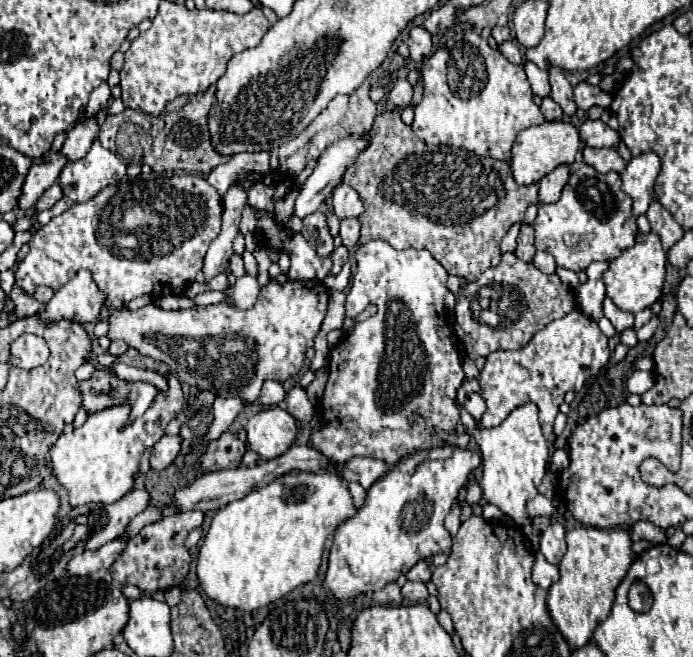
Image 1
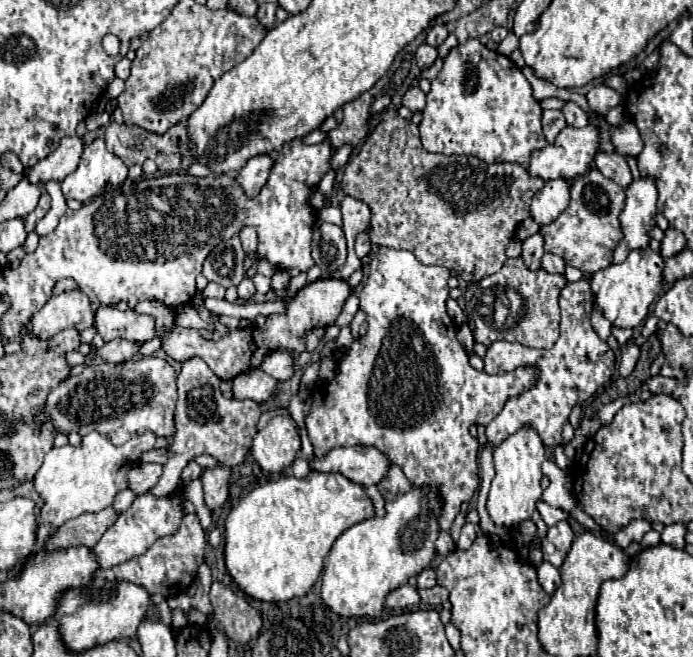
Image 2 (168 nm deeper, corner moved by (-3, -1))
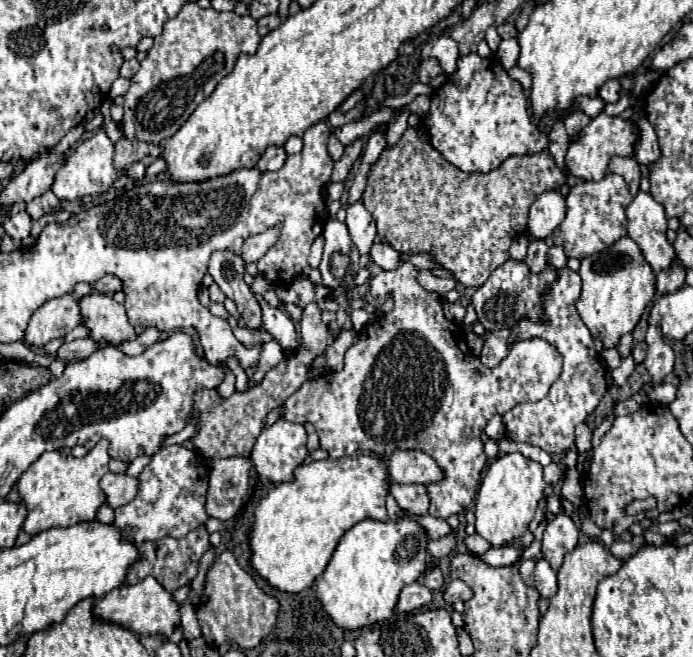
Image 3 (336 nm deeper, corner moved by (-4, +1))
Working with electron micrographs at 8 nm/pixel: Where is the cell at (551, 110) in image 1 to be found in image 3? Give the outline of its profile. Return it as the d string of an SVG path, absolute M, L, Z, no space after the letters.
M557 121L549 133L549 153L553 155L559 169L565 169L567 147L569 147L569 135L563 127L563 121Z

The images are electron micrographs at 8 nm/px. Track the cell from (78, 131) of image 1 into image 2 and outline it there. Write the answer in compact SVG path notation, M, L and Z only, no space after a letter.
M78 135L62 137L56 151L50 157L44 157L42 161L38 161L28 173L24 173L24 177L30 181L44 181L44 183L50 179L62 181L66 175L70 175L78 167L82 151L84 151L82 137Z

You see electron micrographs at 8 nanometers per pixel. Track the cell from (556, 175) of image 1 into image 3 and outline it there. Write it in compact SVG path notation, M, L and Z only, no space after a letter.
M547 191L539 195L529 213L529 233L535 239L547 239L563 221L565 197L559 191Z

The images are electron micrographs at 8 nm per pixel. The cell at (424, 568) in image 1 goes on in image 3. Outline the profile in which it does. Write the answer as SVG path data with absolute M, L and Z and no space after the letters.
M433 569L433 571L427 573L427 577L425 577L425 587L431 589L433 593L435 593L435 591L441 591L443 583L445 583L445 577L443 577L441 569Z

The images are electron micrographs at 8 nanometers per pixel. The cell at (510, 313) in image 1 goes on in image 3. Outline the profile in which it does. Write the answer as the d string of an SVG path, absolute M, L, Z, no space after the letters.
M509 259L501 267L497 267L491 273L491 277L475 291L471 303L475 305L477 317L487 331L497 331L497 329L503 329L505 325L513 327L523 315L531 315L531 319L537 319L541 315L539 303L541 303L543 287L547 287L551 279L555 279L555 269L551 267L535 275L535 273L529 273L529 267L523 261Z

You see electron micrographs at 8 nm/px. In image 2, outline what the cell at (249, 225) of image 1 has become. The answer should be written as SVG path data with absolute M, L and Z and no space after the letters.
M244 227L240 231L240 241L242 241L242 247L244 251L254 257L256 255L256 229L254 227Z

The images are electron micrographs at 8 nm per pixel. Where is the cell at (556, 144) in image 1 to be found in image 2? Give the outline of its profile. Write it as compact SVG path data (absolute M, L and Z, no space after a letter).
M566 125L554 143L548 143L544 149L536 149L532 151L530 155L530 165L528 165L528 173L532 177L540 177L544 181L550 181L550 179L558 179L558 177L564 177L564 179L574 179L582 173L588 171L594 155L598 153L598 127L592 127L592 125L586 125L582 129L578 127L570 127Z

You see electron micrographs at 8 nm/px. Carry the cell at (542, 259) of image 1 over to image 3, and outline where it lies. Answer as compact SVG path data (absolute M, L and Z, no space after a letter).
M551 245L551 247L549 247L549 253L547 253L547 261L549 261L549 265L551 265L551 267L555 267L555 269L565 267L565 265L567 265L567 257L565 257L563 247Z

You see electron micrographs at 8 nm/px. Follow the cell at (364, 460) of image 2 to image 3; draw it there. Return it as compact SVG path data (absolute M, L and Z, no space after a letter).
M393 451L391 457L387 457L387 467L391 471L391 483L439 483L443 481L443 471L435 463L433 457L425 455L423 451Z

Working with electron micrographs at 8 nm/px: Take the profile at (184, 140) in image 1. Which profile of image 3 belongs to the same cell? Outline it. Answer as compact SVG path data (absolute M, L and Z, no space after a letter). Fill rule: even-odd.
M123 137L121 141L115 143L113 165L115 165L115 169L119 169L119 171L129 169L135 161L141 161L147 153L155 153L155 149L159 149L159 153L161 153L161 147L147 145L147 143L139 143L137 139L129 141L127 137ZM151 149L153 149L153 151L151 151Z

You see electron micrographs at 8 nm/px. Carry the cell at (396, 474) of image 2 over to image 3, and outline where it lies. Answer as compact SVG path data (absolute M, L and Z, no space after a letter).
M393 483L391 485L391 495L397 499L399 507L415 513L415 515L427 515L429 511L429 495L425 485L403 485L403 483Z

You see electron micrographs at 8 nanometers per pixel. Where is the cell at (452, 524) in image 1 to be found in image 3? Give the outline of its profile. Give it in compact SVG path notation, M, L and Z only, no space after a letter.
M403 261L399 269L381 271L379 275L371 277L369 293L391 295L395 299L393 311L373 321L363 331L365 339L359 339L347 349L341 371L335 371L331 377L319 377L303 383L303 387L283 403L281 417L293 423L311 423L319 433L321 449L329 451L329 459L355 453L377 453L385 457L397 449L419 449L431 455L439 467L447 471L447 479L443 479L443 483L427 485L431 495L429 515L449 519L451 515L463 513L473 503L477 481L487 463L481 435L489 419L497 413L507 413L511 407L523 401L543 399L549 387L561 375L563 357L545 339L515 339L507 357L497 367L485 367L479 357L469 351L459 327L443 315L441 295L427 293L417 283L417 275L419 273L415 267Z

